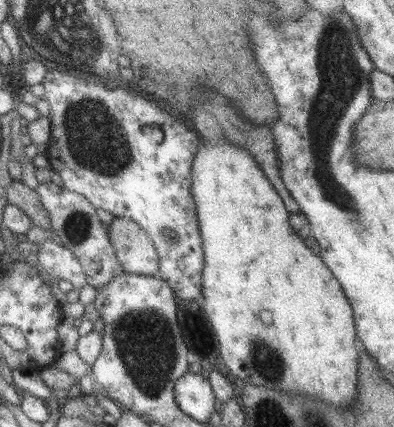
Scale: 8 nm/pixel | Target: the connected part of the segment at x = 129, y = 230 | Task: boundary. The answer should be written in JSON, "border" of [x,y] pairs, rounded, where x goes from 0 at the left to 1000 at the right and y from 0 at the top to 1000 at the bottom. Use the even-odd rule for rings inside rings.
{"border":[[[289,506],[272,548],[315,637],[406,651],[404,597],[378,546],[335,511]]]}

